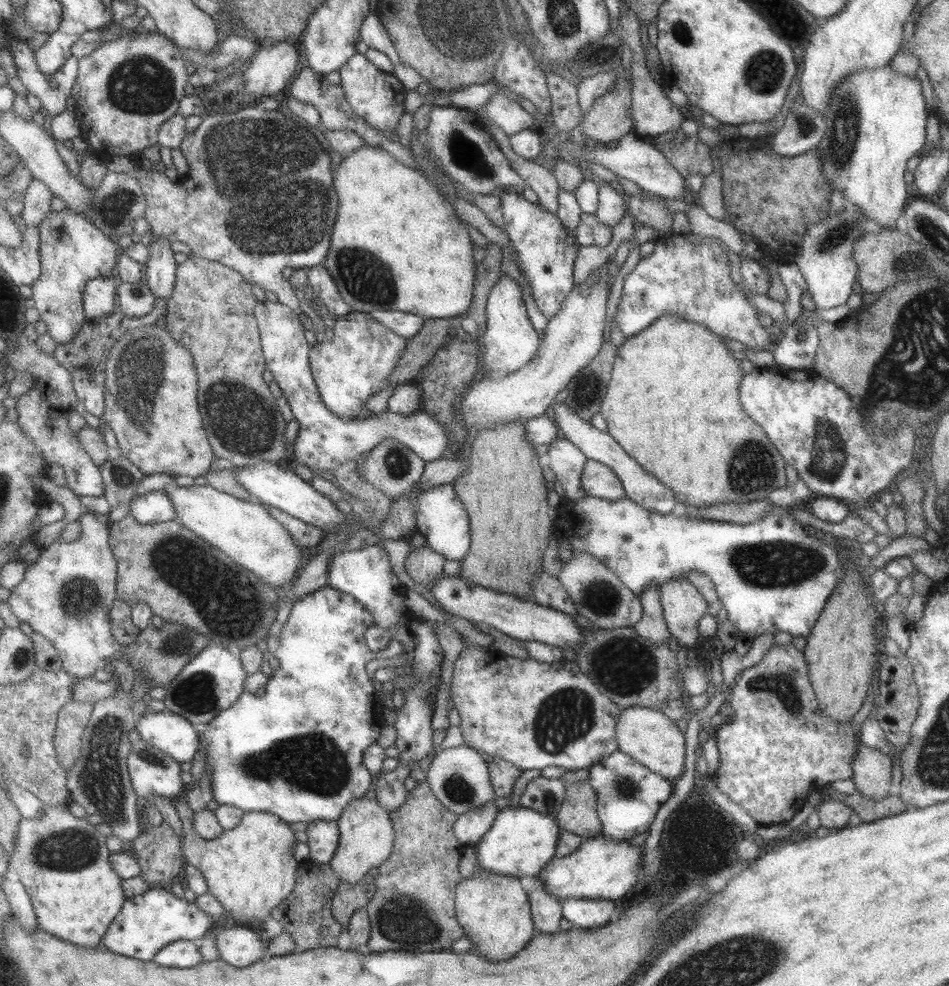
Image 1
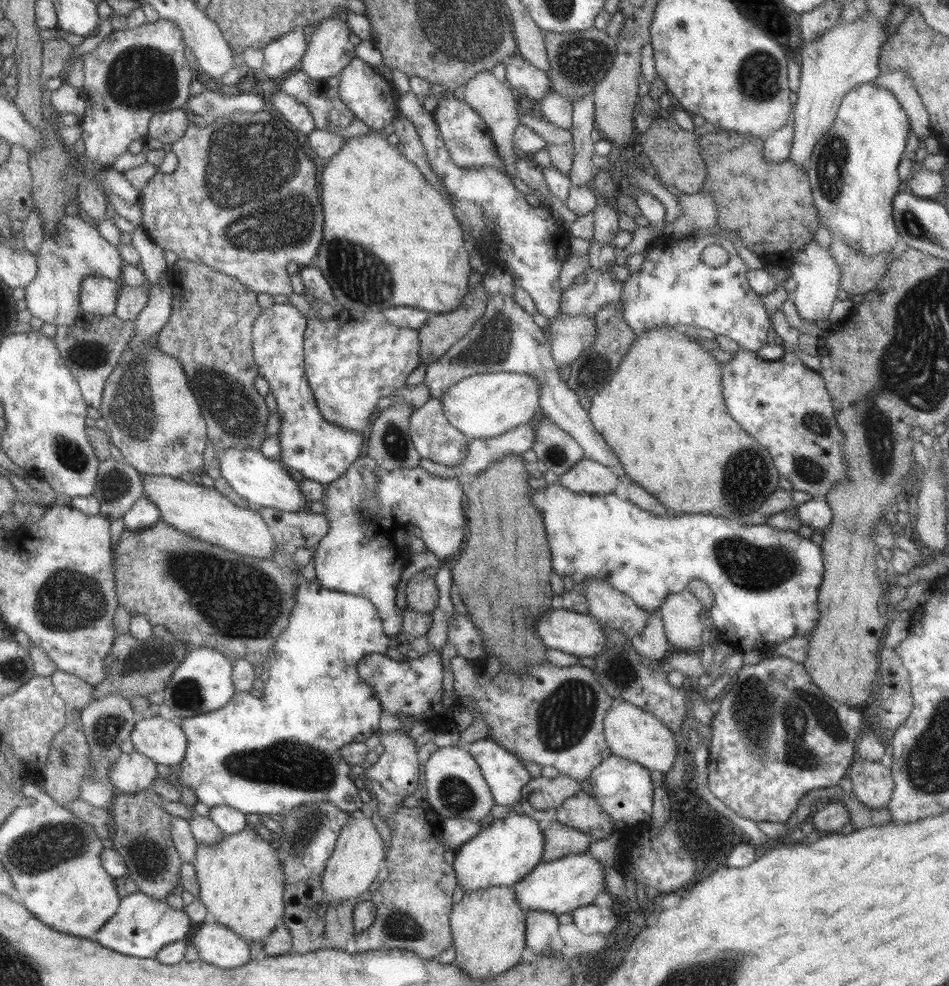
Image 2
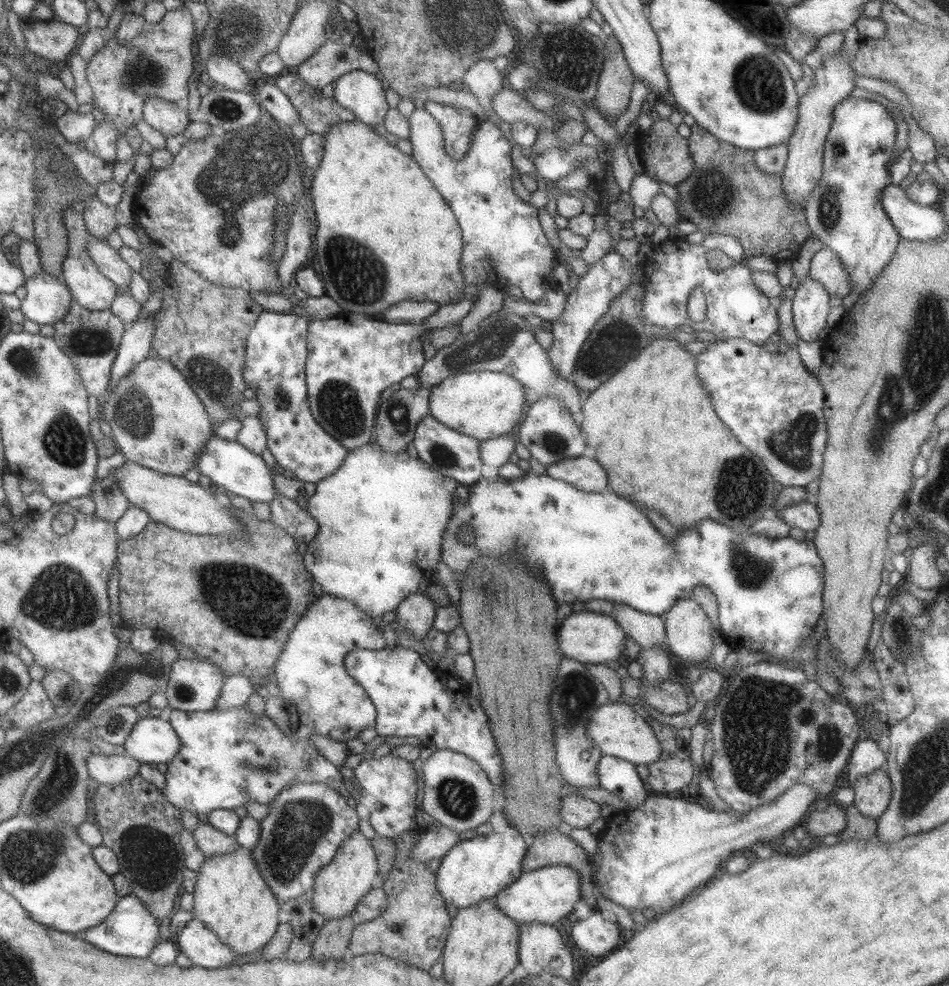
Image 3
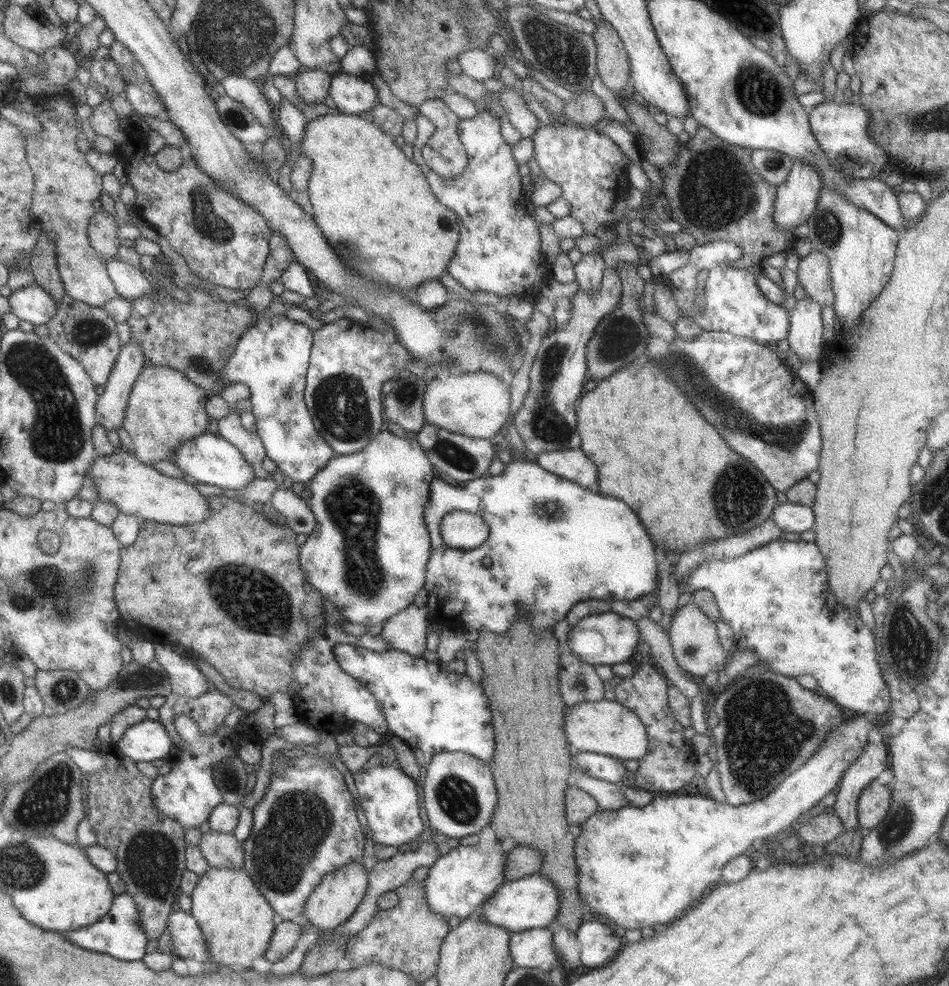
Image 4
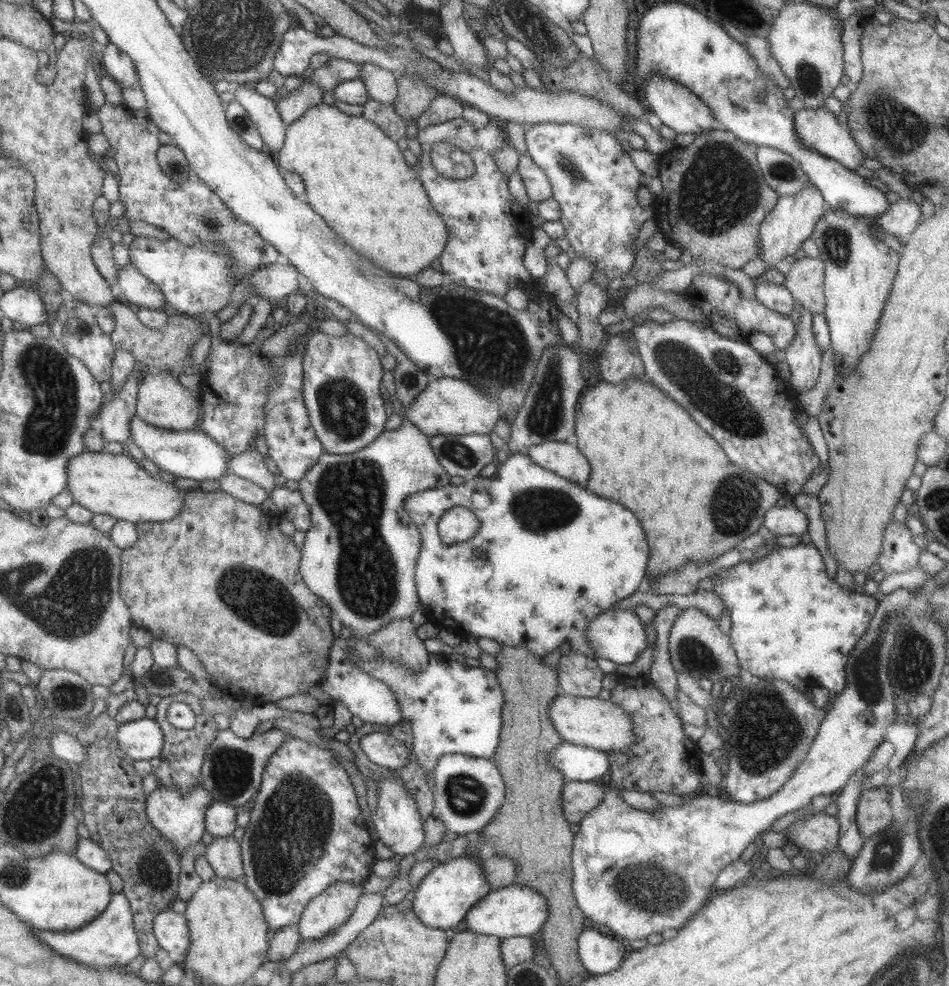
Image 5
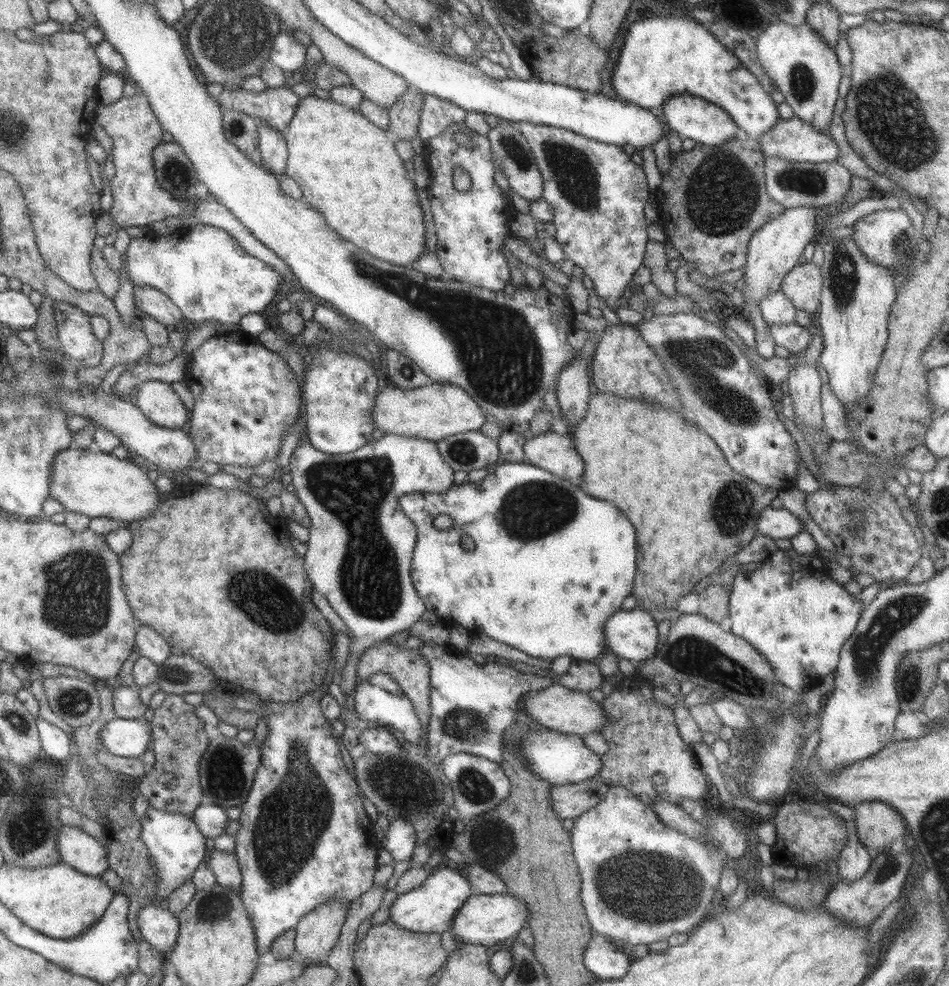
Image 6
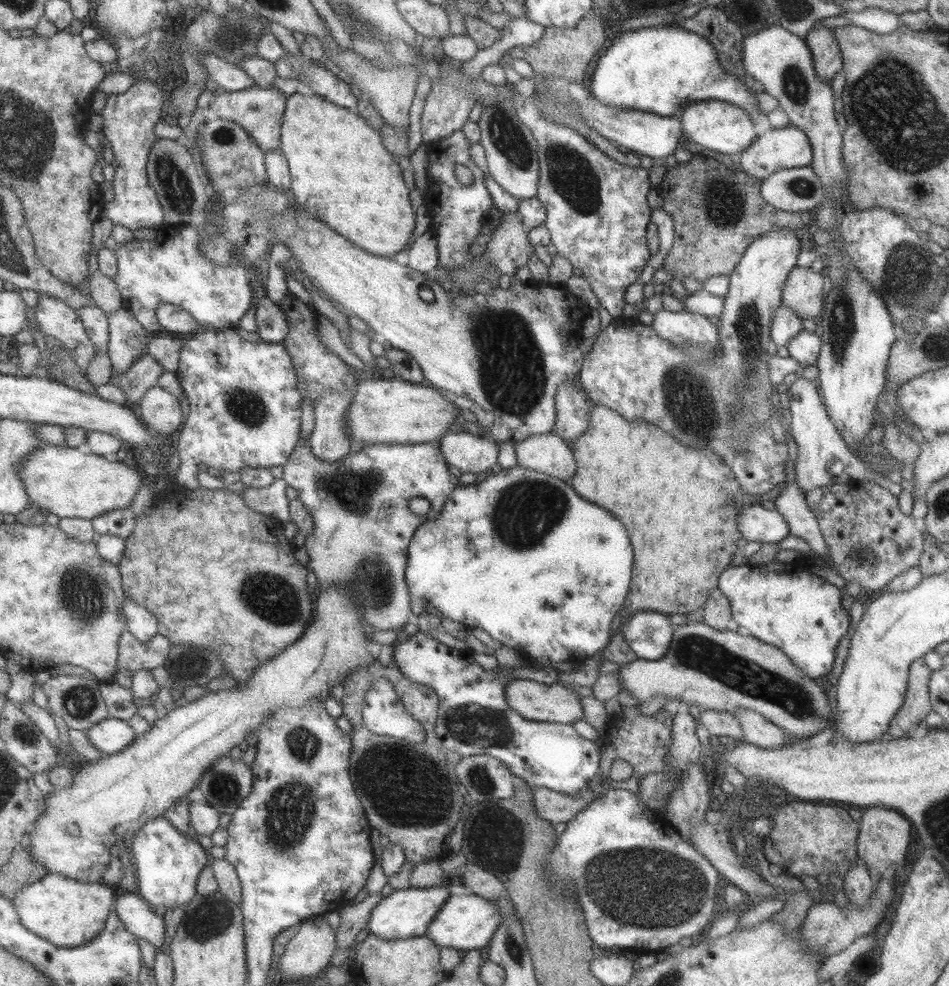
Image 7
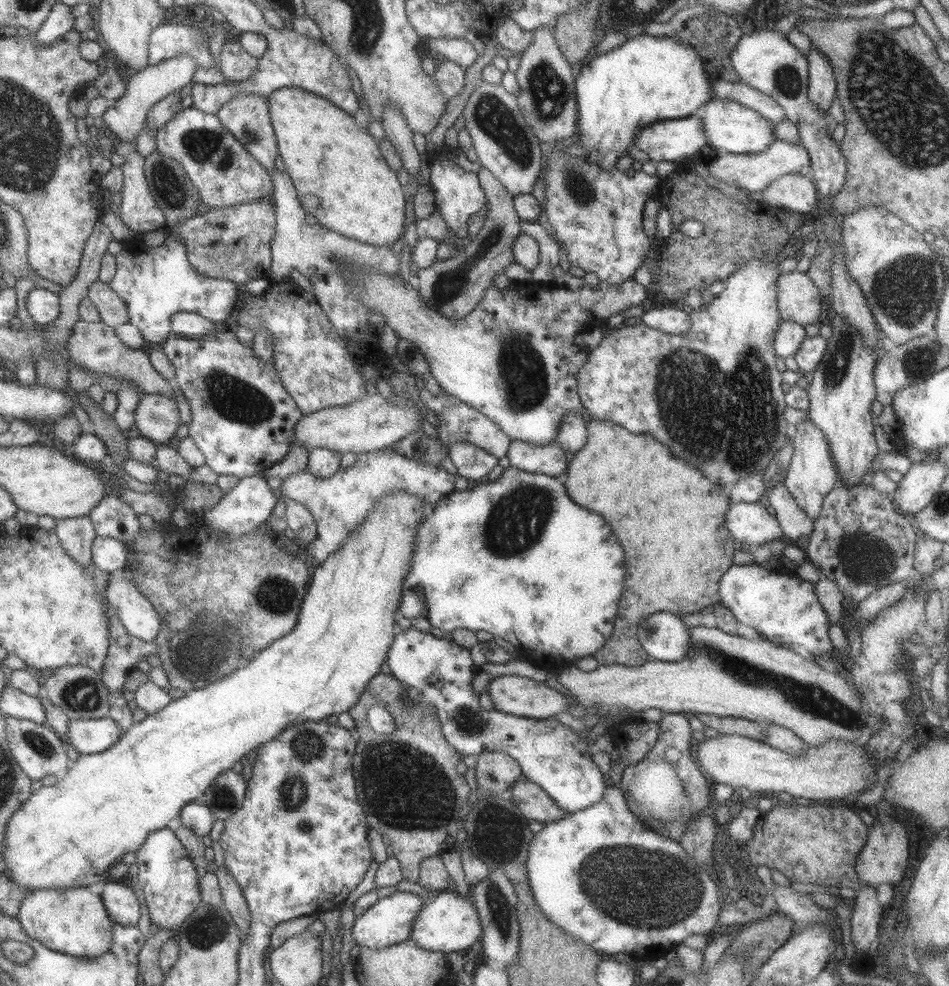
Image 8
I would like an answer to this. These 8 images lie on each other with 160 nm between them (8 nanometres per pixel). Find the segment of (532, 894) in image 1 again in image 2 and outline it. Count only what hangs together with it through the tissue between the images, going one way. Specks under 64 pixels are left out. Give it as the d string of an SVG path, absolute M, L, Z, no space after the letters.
M540 910L525 912L525 947L534 954L548 951L560 954L559 950L563 949L565 944L557 933L557 920L558 917L550 912Z

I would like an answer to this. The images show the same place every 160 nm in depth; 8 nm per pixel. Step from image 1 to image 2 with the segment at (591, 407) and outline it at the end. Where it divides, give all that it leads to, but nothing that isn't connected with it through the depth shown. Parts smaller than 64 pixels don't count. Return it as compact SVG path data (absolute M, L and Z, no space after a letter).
M604 304L600 310L593 315L593 323L595 323L595 338L589 348L585 349L570 364L569 378L567 378L567 387L577 394L578 398L593 397L599 393L599 390L606 386L611 380L613 374L617 370L619 363L625 353L629 350L630 344L636 339L636 335L631 328L623 322L621 312L615 312L614 305Z

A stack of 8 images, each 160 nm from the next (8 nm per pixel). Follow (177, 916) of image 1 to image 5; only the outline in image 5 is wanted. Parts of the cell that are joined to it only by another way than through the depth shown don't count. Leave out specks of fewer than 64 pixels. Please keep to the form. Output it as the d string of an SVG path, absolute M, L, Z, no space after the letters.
M121 892L112 894L105 910L91 922L72 931L44 931L30 930L41 944L53 950L63 958L70 958L77 964L84 964L89 968L113 968L124 966L140 954L137 935L134 931L132 912L129 901Z

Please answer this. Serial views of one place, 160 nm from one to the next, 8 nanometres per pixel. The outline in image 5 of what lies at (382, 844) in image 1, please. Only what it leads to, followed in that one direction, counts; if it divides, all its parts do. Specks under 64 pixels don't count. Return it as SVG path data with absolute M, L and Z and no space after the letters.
M348 882L330 884L305 905L296 924L299 936L303 941L317 939L339 928L351 916L363 892L361 886Z

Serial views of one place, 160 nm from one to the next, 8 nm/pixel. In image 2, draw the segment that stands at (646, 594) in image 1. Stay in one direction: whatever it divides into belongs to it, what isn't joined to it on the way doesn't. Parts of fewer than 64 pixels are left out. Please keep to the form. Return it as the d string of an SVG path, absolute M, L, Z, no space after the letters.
M648 613L648 619L645 628L635 635L630 636L630 643L634 651L641 657L651 660L661 660L667 656L667 639L664 633L663 621Z

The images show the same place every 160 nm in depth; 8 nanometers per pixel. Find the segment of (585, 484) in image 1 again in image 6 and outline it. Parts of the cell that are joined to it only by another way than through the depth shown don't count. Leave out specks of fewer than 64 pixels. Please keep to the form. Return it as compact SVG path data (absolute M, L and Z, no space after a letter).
M554 431L527 438L522 446L525 462L550 472L553 476L577 482L583 472L582 458L570 436Z

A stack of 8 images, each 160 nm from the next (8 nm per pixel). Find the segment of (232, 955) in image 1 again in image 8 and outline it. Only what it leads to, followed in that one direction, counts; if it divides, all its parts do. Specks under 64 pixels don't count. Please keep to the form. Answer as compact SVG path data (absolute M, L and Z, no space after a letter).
M107 880L101 890L100 899L113 923L123 926L137 924L139 902L131 888L119 881Z

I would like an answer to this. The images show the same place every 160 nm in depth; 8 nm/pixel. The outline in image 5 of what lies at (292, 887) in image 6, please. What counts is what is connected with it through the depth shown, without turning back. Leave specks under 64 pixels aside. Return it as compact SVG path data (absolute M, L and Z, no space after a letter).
M293 735L285 738L285 742L264 765L259 789L251 802L253 808L249 811L249 820L238 841L244 871L242 881L260 904L269 931L297 924L309 900L321 894L330 884L348 882L362 886L372 874L371 866L376 860L373 848L375 838L361 817L347 772L325 748Z

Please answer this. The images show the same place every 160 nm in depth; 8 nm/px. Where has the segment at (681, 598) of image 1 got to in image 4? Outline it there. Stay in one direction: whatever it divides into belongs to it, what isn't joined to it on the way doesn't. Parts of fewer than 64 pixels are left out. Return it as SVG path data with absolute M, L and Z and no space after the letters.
M688 602L676 609L667 635L676 663L685 672L689 672L693 676L702 678L707 672L719 671L729 660L726 650L719 645L719 638L715 633L715 623L692 602Z

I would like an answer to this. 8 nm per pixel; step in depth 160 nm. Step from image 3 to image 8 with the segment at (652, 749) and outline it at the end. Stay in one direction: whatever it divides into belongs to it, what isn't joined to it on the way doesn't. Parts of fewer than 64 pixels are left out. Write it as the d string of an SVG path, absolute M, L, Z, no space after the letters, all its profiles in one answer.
M516 675L494 677L487 684L487 692L495 710L529 719L549 719L569 706L557 690Z

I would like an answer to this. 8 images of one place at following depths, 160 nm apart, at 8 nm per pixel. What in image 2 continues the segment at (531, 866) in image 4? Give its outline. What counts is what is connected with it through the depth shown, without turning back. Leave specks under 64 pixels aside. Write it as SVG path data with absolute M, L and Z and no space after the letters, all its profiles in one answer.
M558 821L542 832L543 852L540 861L545 863L557 860L569 854L585 852L590 845L590 838L580 830L565 826Z

